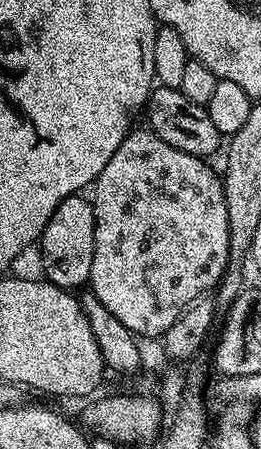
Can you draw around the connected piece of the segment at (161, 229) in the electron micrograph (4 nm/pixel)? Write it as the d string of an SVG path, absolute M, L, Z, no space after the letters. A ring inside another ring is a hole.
M134 128L128 136L115 148L115 156L107 160L107 168L99 172L96 182L91 187L91 201L95 212L95 260L91 260L91 276L87 286L92 294L115 315L131 333L142 339L160 339L162 334L179 320L182 312L191 304L191 300L208 295L225 275L229 266L229 221L227 220L227 200L222 179L209 167L210 163L203 158L196 158L187 152L179 152L179 148L171 148L167 140L159 140L159 136L148 128Z

